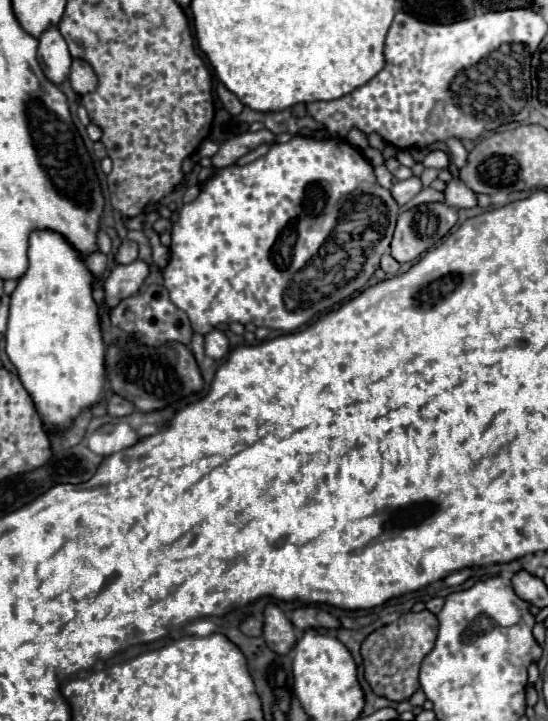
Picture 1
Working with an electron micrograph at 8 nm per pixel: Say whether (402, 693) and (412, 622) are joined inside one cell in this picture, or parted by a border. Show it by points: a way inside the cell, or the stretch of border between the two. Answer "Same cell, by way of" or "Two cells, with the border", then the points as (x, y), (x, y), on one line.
Same cell, by way of (397, 685)

